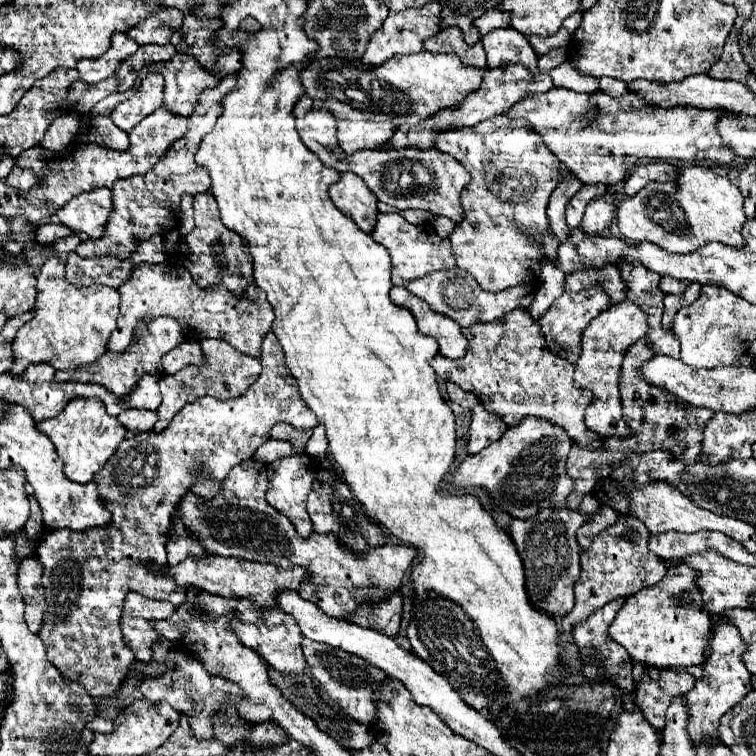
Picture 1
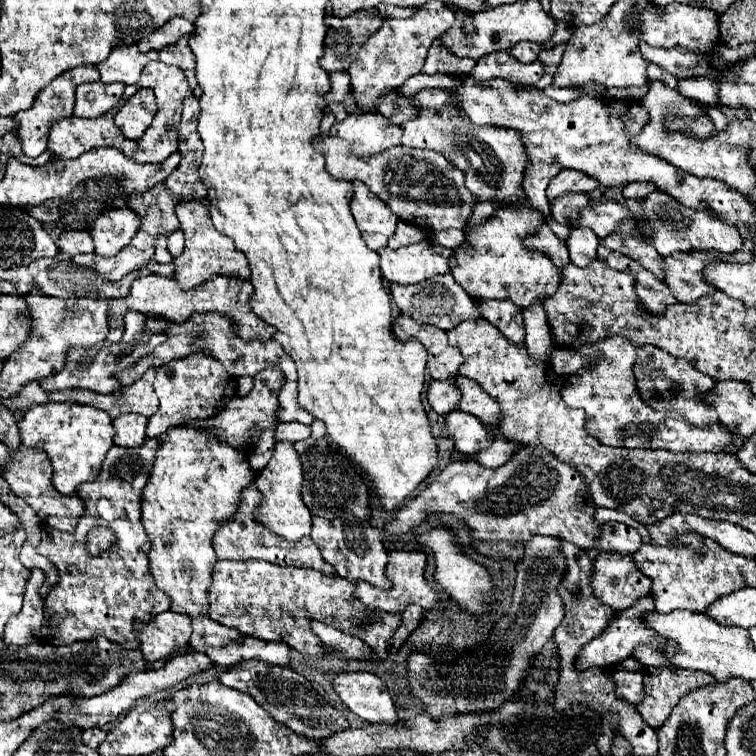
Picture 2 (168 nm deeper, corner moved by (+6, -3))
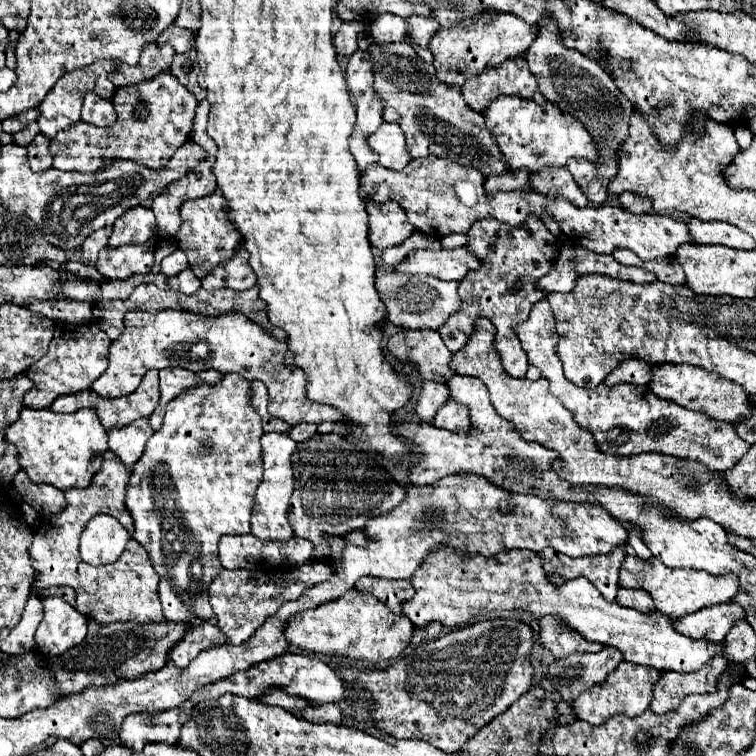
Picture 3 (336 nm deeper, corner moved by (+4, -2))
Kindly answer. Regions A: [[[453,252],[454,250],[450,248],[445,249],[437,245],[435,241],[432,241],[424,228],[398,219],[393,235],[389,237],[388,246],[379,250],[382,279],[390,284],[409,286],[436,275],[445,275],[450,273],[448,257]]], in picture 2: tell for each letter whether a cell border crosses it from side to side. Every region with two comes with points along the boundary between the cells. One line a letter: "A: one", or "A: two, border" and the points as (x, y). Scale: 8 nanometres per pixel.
A: two, border (428, 236), (396, 248), (388, 246)

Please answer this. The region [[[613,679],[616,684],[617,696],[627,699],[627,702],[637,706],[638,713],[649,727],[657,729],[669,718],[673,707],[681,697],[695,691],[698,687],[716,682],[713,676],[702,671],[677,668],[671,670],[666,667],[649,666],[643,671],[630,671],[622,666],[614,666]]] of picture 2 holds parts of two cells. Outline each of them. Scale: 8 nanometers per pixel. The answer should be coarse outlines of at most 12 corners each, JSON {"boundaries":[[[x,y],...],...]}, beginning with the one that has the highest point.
{"boundaries":[[[614,666],[617,696],[638,706],[644,699],[644,672]],[[649,666],[637,710],[657,729],[681,697],[716,682],[702,671]]]}

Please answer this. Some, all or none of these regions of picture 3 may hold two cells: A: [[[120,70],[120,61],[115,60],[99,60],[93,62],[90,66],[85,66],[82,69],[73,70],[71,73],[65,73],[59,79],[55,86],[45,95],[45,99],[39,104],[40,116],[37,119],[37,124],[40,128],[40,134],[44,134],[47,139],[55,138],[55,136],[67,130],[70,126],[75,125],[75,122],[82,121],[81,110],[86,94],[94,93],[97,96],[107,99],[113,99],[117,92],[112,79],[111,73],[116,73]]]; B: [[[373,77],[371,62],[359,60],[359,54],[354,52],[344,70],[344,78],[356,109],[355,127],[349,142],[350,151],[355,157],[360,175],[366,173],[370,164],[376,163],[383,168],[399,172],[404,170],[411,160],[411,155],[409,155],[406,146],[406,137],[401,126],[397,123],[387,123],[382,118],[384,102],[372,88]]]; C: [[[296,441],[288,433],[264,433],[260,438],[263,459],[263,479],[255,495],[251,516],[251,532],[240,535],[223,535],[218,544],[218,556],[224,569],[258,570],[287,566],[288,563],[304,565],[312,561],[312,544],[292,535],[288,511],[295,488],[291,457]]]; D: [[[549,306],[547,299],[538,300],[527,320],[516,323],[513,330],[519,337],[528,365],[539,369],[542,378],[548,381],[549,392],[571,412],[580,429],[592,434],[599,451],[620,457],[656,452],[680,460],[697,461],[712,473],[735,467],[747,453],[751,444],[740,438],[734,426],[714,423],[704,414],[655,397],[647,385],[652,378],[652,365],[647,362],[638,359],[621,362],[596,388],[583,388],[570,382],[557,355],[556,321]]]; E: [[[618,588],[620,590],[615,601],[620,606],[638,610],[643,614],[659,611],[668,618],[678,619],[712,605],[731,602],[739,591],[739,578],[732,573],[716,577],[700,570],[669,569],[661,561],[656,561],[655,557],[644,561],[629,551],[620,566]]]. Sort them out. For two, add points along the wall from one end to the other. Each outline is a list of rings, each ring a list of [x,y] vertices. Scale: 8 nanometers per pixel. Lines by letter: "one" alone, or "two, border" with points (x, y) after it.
A: one
B: two, border (384, 121), (367, 138), (368, 145), (378, 156), (378, 162)
C: two, border (249, 533), (263, 540), (284, 540), (293, 536)
D: two, border (603, 383), (609, 386), (622, 382), (646, 384)
E: two, border (620, 589), (642, 589), (650, 596), (656, 610)

